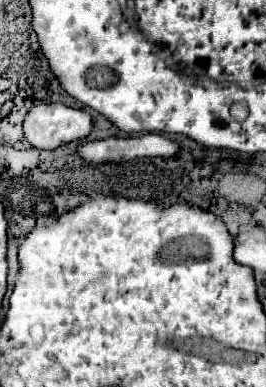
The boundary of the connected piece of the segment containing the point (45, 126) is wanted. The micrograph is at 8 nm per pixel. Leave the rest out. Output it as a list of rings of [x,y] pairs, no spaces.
[[[47,102],[33,106],[23,122],[25,140],[39,150],[55,150],[73,140],[85,140],[91,128],[89,112]]]

